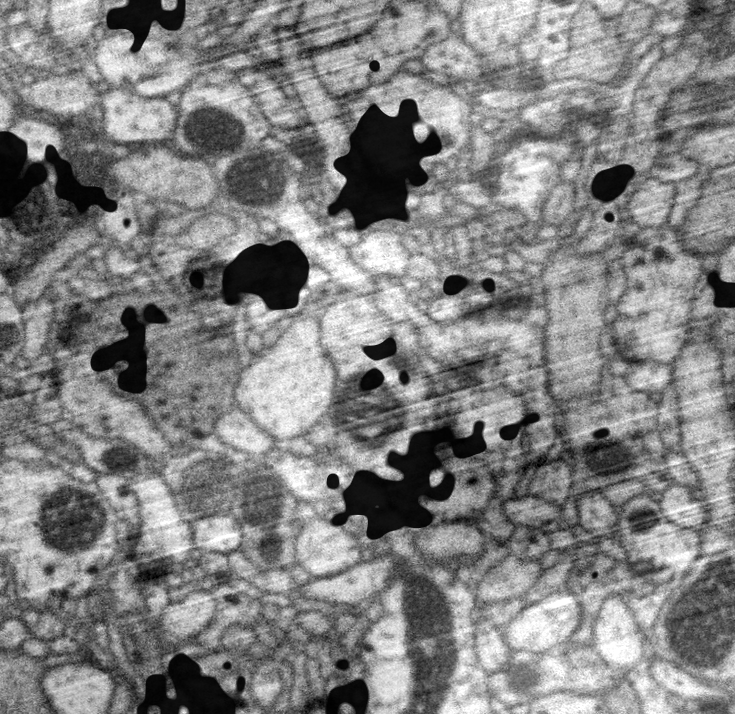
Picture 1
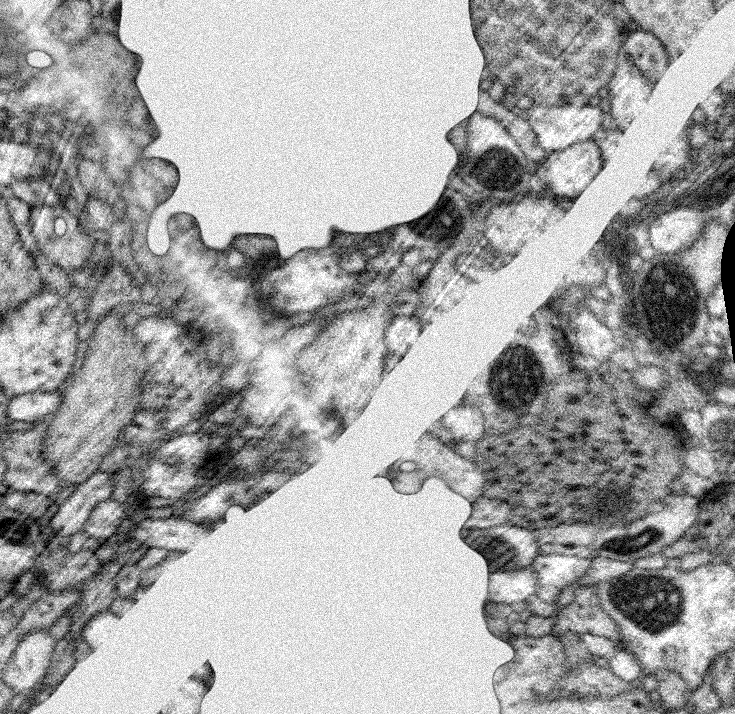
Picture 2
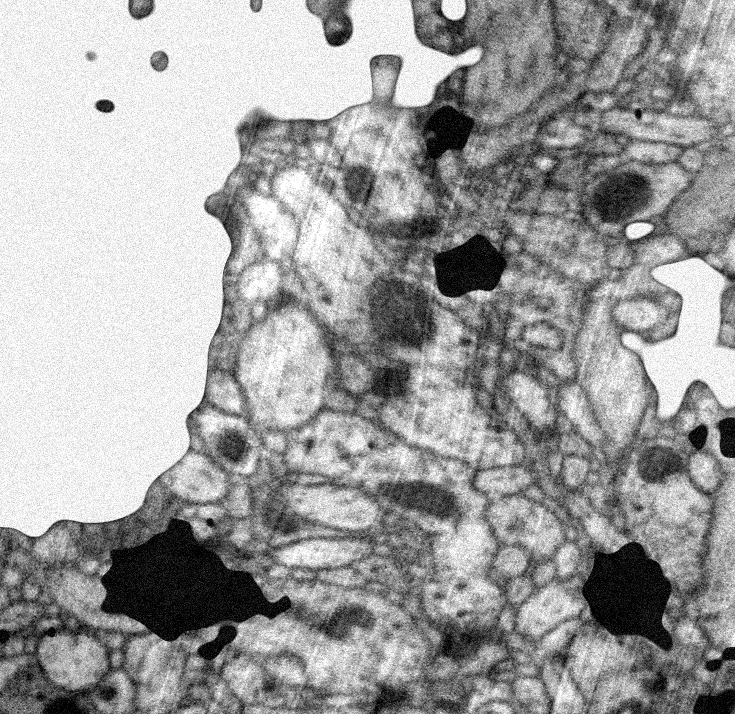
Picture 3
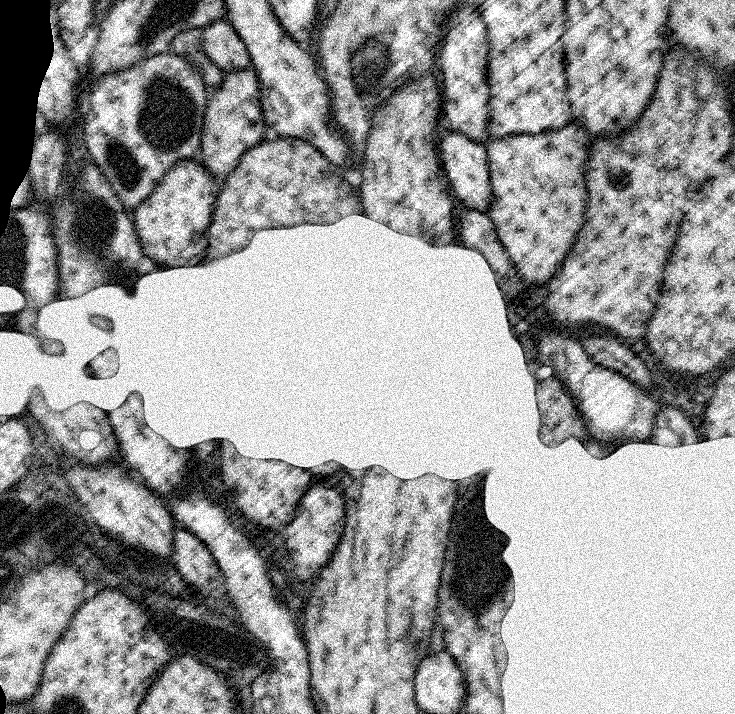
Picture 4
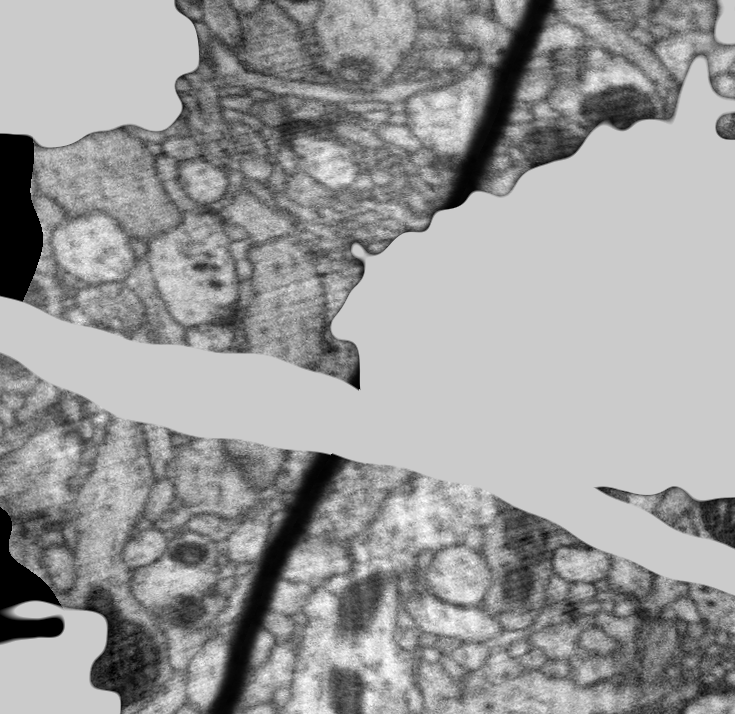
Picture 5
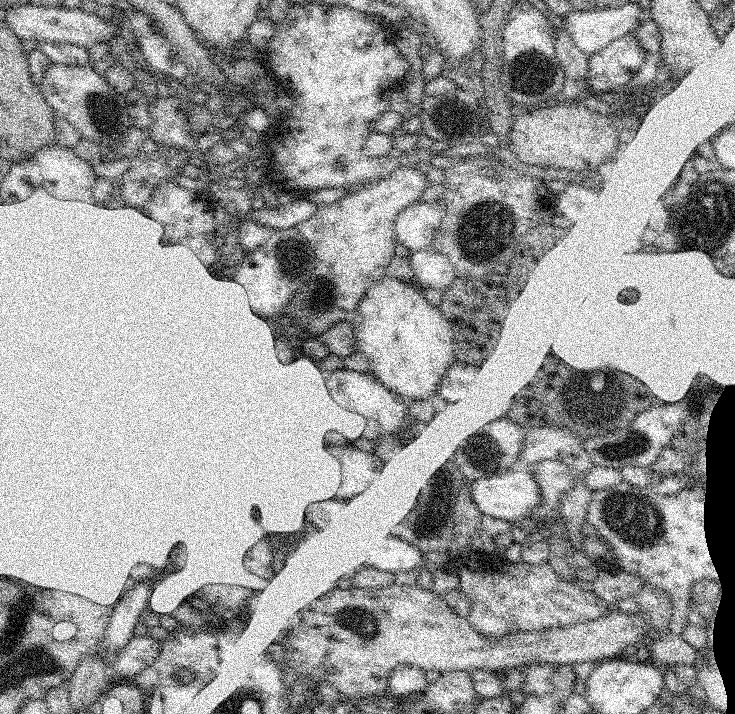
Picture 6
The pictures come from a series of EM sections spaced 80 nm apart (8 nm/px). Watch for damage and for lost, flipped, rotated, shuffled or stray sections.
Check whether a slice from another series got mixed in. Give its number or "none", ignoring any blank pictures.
4

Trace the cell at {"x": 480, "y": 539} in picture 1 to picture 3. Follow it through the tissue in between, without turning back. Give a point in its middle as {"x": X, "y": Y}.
{"x": 514, "y": 520}

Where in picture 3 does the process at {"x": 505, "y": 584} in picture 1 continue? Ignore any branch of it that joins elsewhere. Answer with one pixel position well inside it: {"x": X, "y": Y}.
{"x": 512, "y": 562}

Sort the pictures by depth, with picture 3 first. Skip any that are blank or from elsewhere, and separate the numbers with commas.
3, 6, 2, 5, 1

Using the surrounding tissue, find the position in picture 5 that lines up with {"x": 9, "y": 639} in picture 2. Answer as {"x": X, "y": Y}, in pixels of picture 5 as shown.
{"x": 187, "y": 669}

